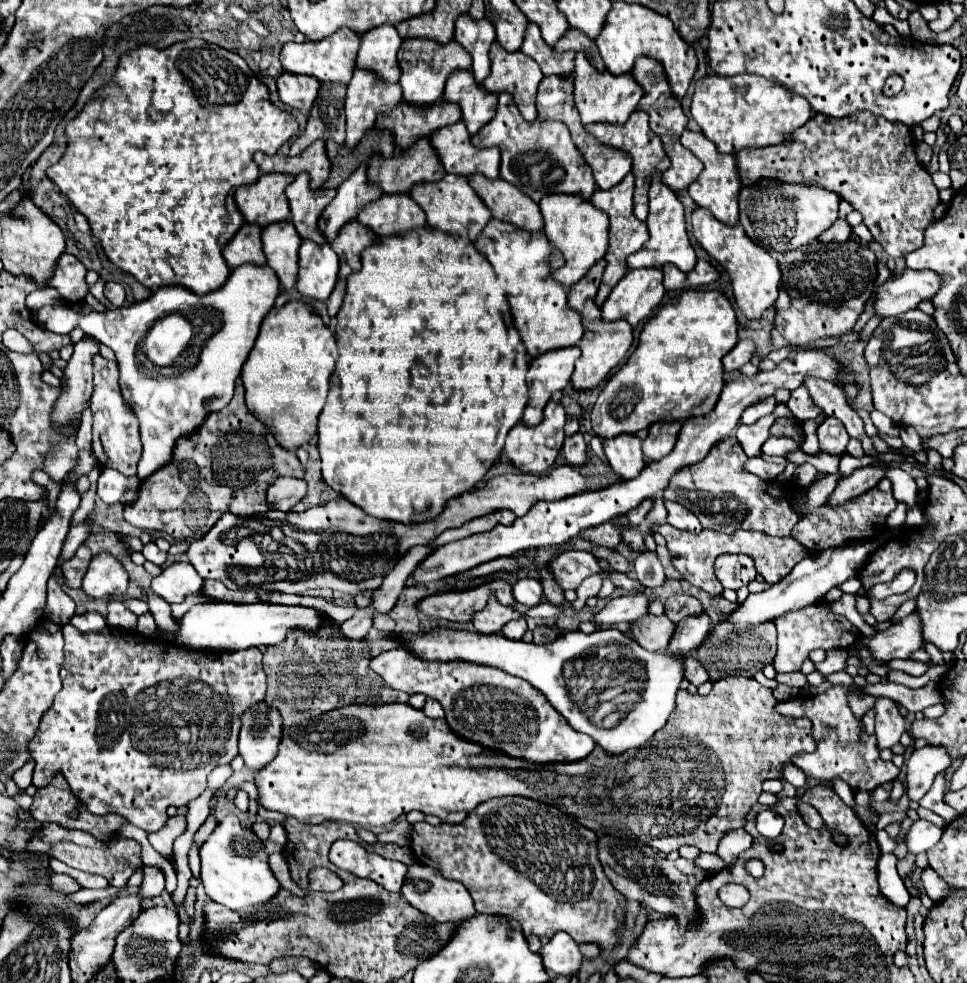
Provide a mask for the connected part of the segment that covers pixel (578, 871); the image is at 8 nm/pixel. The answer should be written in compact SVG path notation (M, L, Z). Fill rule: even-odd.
M501 797L501 799L491 799L491 801L485 801L481 803L479 807L475 807L473 813L467 815L467 819L459 825L447 825L447 823L441 823L437 827L429 825L429 823L415 823L413 825L413 831L411 831L411 849L413 849L413 855L419 863L423 865L429 865L437 871L441 871L441 875L453 879L453 881L459 881L467 887L467 891L471 893L473 901L475 901L475 907L479 909L479 913L487 913L487 915L505 915L505 917L511 917L515 919L517 923L521 923L521 929L523 929L523 935L529 937L529 935L535 935L535 937L551 937L553 933L557 931L565 931L569 933L577 943L595 943L599 949L605 949L605 951L613 951L621 945L621 939L619 939L619 933L623 931L625 927L625 903L627 899L621 895L621 893L615 893L615 887L611 885L611 881L607 879L603 867L601 867L601 861L597 857L597 835L587 829L585 825L577 823L573 817L569 817L567 813L563 813L561 809L553 807L553 805L547 805L547 803L541 803L541 801L533 801L533 799L527 799L527 797Z

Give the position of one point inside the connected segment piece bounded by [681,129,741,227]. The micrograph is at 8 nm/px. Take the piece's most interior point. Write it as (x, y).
(717, 188)

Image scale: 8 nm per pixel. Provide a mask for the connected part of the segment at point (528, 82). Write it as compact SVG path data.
M497 41L491 45L491 75L483 81L483 89L499 95L509 93L523 113L525 121L535 121L535 95L537 85L543 79L543 73L531 57L523 55L521 51L507 53Z

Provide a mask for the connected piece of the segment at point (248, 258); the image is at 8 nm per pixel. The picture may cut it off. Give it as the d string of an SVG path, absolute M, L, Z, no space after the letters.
M243 225L235 237L225 245L223 257L231 269L251 263L251 265L265 265L263 251L261 251L261 229L257 225Z

